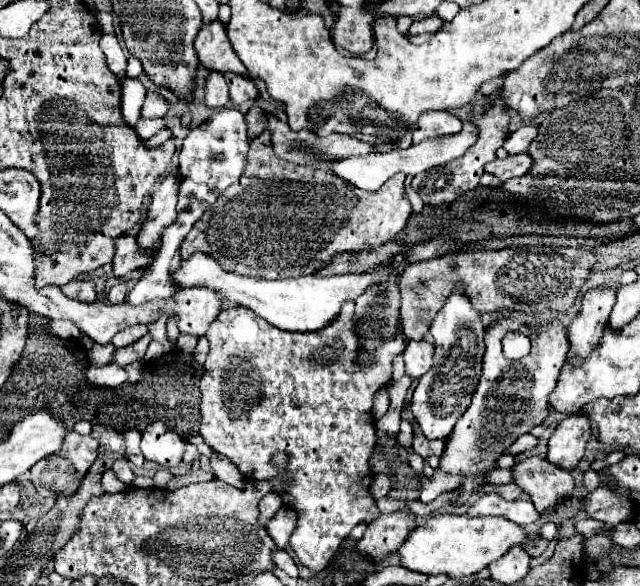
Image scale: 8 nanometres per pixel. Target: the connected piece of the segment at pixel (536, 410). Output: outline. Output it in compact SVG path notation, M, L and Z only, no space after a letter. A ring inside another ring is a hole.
M501 319L485 329L485 361L481 381L475 389L473 401L461 421L457 421L449 435L447 449L441 455L441 469L447 473L465 473L461 495L455 505L465 503L477 485L483 485L483 473L495 467L495 459L523 433L541 425L547 417L547 395L555 389L559 371L567 359L569 339L567 329L559 319L543 327L521 325L515 319ZM507 331L523 331L531 339L531 353L521 361L511 361L503 355L501 339Z

